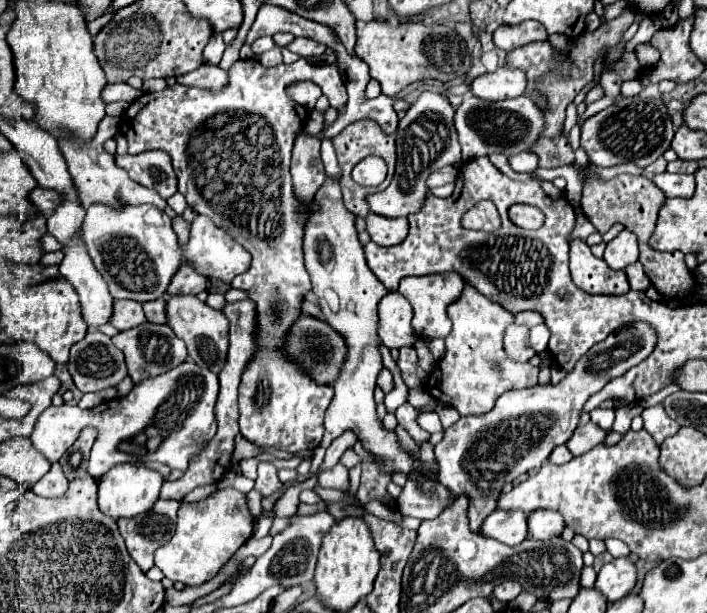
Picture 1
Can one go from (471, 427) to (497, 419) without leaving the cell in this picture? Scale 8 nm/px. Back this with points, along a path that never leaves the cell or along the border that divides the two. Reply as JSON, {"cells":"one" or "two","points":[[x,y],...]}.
{"cells":"one","points":[[484,423]]}

